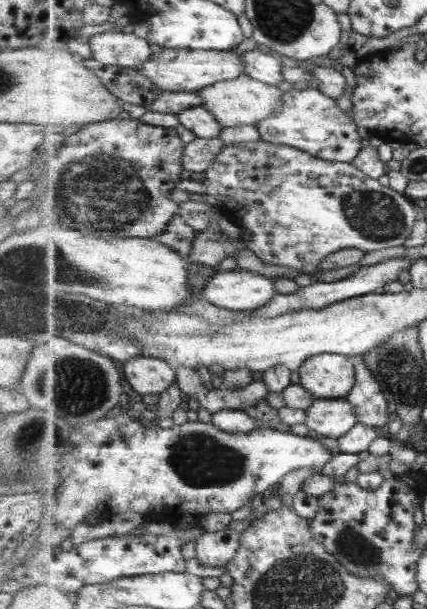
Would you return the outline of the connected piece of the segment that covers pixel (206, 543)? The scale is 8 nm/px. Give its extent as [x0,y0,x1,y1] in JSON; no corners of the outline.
[196,528,243,568]

